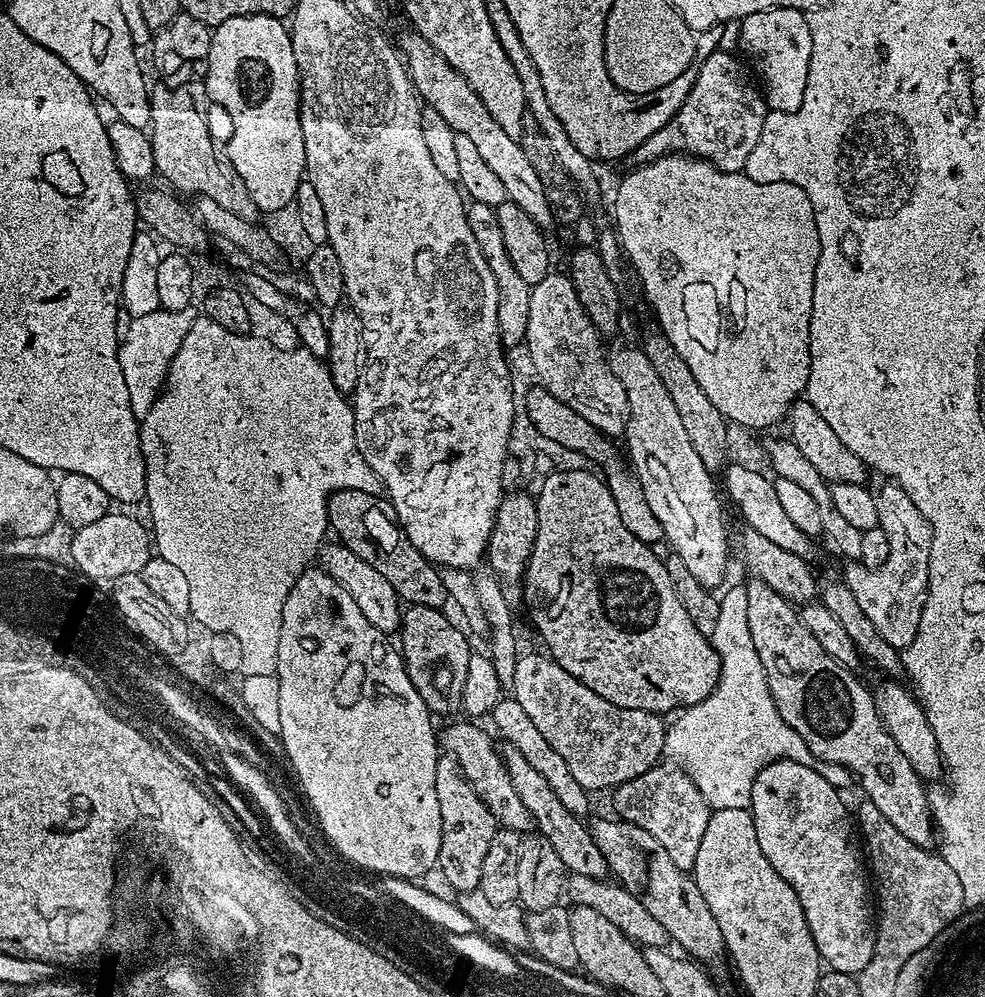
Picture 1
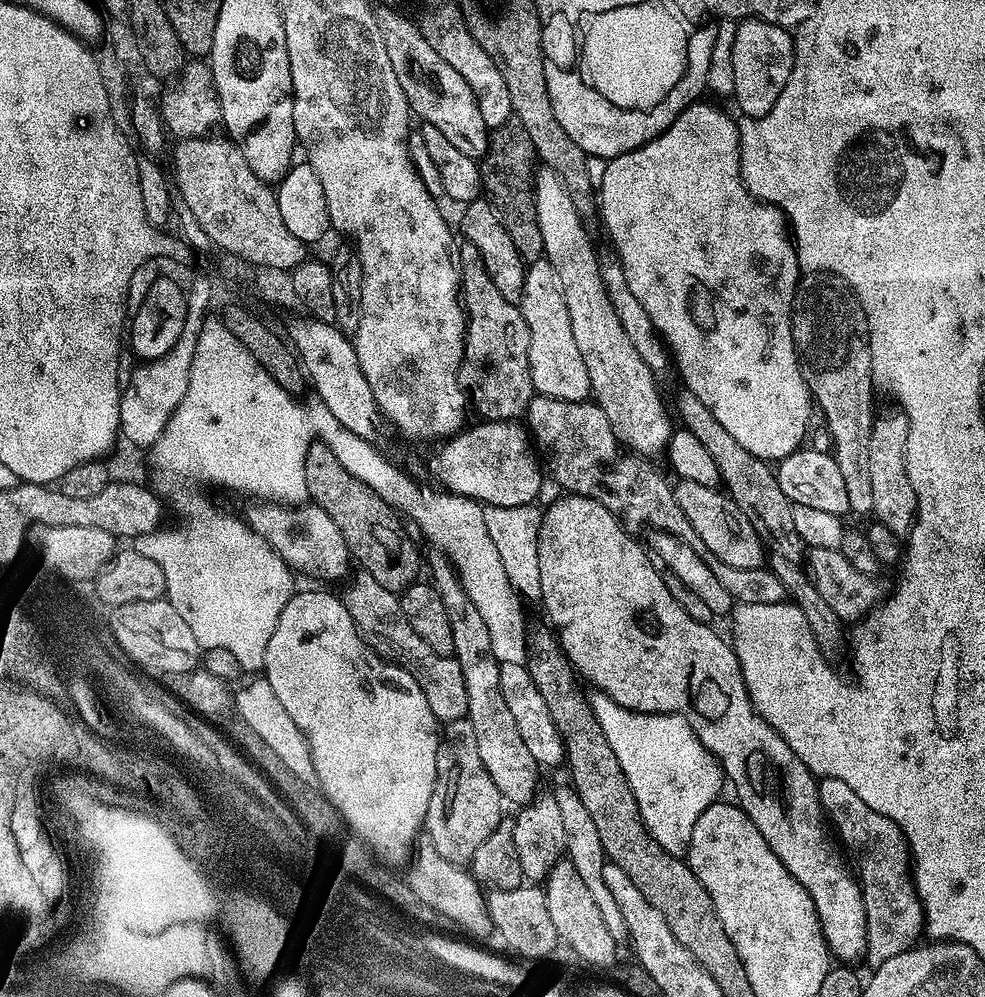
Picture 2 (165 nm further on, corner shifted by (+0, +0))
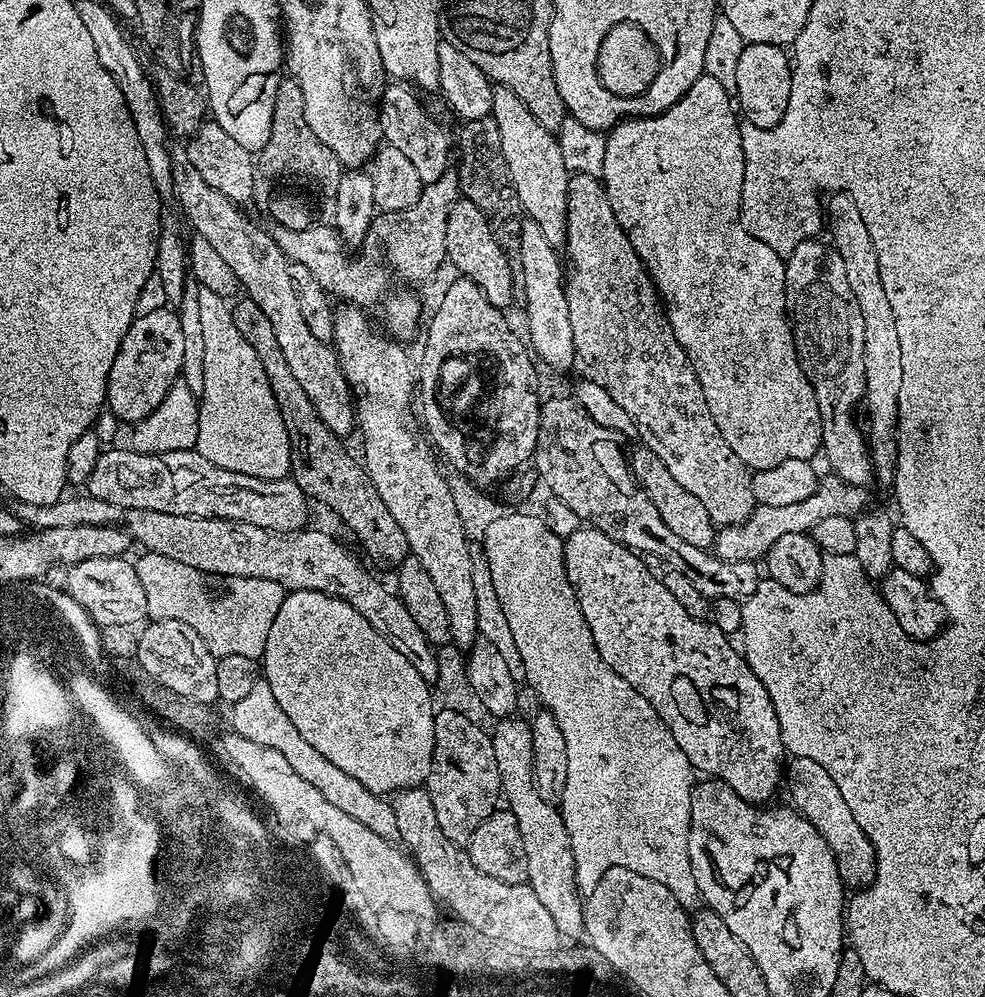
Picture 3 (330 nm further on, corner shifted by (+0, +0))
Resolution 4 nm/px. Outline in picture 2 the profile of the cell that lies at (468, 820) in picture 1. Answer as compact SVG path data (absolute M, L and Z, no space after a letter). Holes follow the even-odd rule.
M467 718L447 721L440 732L436 785L424 819L426 838L434 850L446 858L446 862L471 865L478 846L482 846L482 842L486 842L486 838L490 838L500 824L500 804L502 797L498 786L494 786L494 778L486 774L486 766L482 766L482 757L478 754L478 737L474 734L474 726L470 726Z

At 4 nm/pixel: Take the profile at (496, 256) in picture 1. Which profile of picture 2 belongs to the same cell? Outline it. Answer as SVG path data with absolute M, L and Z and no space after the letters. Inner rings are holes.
M464 242L458 251L460 295L466 313L463 363L472 367L471 403L474 408L476 404L476 412L484 420L515 420L527 413L534 395L526 318L517 305L502 298L498 286L494 286L494 278L486 270L486 262L482 262L482 254L478 254L478 246Z

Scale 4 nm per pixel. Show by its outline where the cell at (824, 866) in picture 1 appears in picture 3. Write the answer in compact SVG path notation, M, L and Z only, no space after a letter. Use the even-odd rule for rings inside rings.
M591 526L577 528L574 534L570 534L564 540L564 565L568 581L576 591L576 600L580 603L580 609L586 618L586 626L594 638L594 646L598 650L598 654L602 654L606 666L610 666L623 680L630 682L630 686L634 686L638 690L638 694L642 694L642 698L646 698L646 702L650 702L650 706L654 706L654 710L660 715L662 722L670 730L670 734L674 734L674 742L678 742L682 754L686 754L686 758L692 763L693 769L697 773L705 772L705 777L722 781L726 786L730 786L730 790L734 790L734 794L738 794L749 802L771 801L768 799L771 798L776 783L781 783L784 774L786 753L778 726L778 714L774 710L774 702L770 702L770 694L766 694L766 686L762 686L758 674L754 674L754 670L750 670L741 649L737 645L735 648L724 637L725 629L707 619L692 616L684 609L682 602L678 602L678 598L674 598L674 594L670 594L670 590L666 590L663 579L659 575L652 576L651 570L643 562L645 563L637 553L626 547L625 544L620 544L605 532L600 532Z

